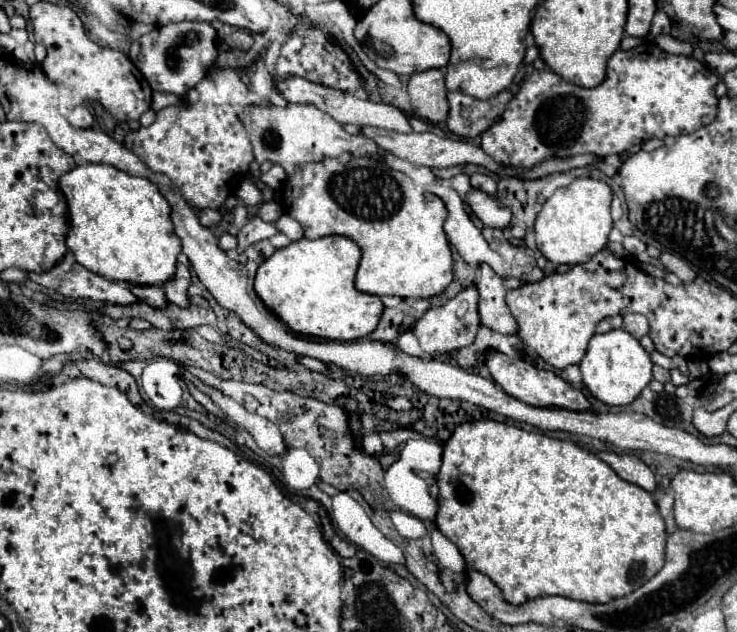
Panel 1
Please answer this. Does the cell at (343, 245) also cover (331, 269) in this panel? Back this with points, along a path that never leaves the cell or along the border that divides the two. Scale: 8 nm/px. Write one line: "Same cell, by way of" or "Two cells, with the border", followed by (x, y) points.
Same cell, by way of (343, 264)

